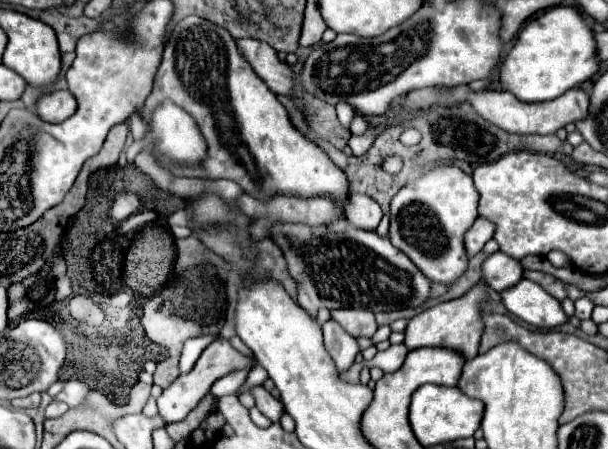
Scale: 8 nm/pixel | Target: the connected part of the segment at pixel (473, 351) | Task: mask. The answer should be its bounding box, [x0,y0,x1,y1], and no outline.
[404,284,486,360]

